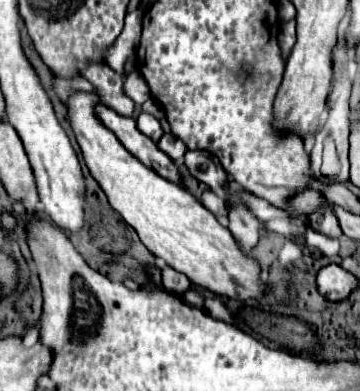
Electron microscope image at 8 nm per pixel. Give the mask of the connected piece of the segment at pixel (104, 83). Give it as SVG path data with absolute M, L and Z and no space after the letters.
M88 65L86 71L82 71L82 75L86 75L86 79L94 85L94 89L98 89L102 105L114 109L118 115L124 115L124 117L134 115L136 105L124 93L122 75L118 75L108 65Z

